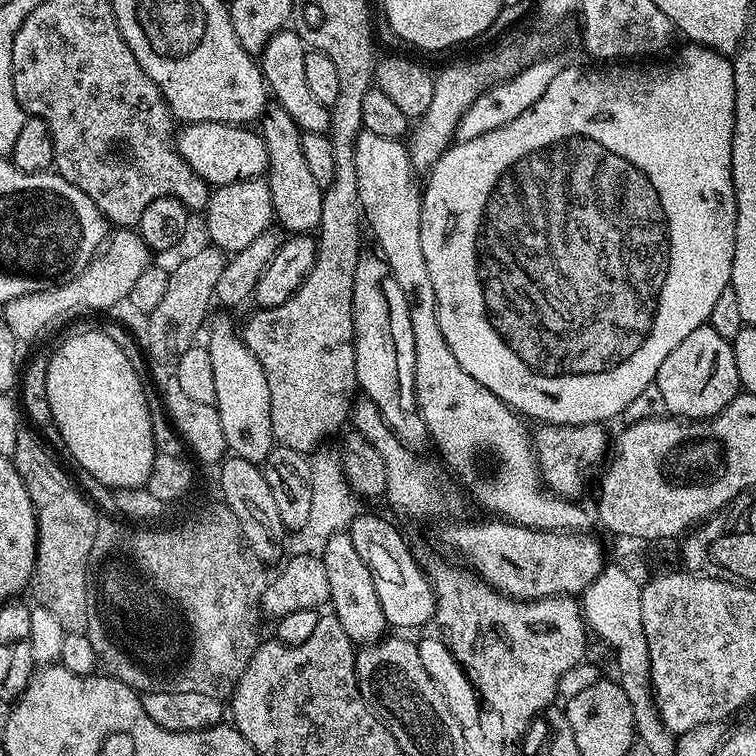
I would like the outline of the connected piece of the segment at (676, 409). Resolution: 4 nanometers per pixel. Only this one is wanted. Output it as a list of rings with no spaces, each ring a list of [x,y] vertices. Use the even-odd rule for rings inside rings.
[[[710,326],[686,334],[682,342],[662,362],[654,381],[660,391],[660,400],[671,415],[685,421],[711,420],[718,415],[735,396],[741,395],[738,366],[734,366],[734,350],[729,340]]]

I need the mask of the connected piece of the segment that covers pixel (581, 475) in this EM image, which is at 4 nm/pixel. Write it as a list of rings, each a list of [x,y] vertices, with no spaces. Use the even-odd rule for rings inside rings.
[[[549,424],[537,428],[540,429],[534,432],[534,451],[547,491],[565,498],[576,498],[576,495],[587,486],[588,479],[592,476],[592,471],[596,467],[599,469],[609,455],[610,440],[608,444],[607,434],[603,432],[603,427],[600,424]]]

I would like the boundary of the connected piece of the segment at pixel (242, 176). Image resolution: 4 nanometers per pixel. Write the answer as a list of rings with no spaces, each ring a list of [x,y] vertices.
[[[208,122],[183,125],[184,133],[175,137],[176,151],[209,186],[233,184],[239,180],[254,180],[263,177],[268,170],[268,151],[263,135],[259,131],[251,132],[251,127],[239,124]]]

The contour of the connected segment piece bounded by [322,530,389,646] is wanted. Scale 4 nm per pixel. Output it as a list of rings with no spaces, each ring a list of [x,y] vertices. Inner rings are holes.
[[[347,531],[336,532],[326,544],[322,561],[328,579],[328,599],[331,611],[338,618],[342,630],[357,645],[367,646],[377,643],[385,635],[384,628],[389,622],[382,614],[382,606],[378,602],[378,590],[374,590],[374,578],[358,558],[358,550],[354,550],[354,542],[348,537]],[[384,632],[384,633],[383,633]]]

